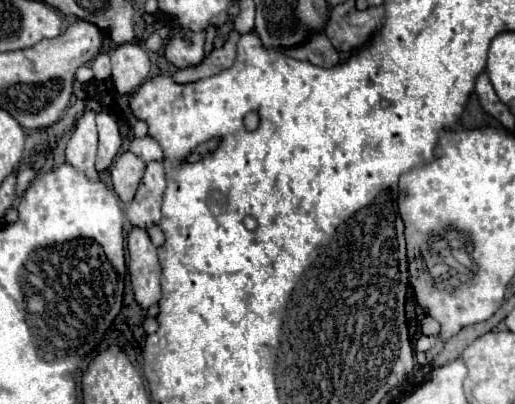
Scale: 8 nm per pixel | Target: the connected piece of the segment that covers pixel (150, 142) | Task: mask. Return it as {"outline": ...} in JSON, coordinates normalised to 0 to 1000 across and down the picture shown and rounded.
{"outline":[[[282,337],[282,342],[262,342],[250,361],[254,376],[270,376],[278,401],[293,401],[293,396],[317,396],[317,376],[313,361],[305,356],[305,347],[297,337]]]}

